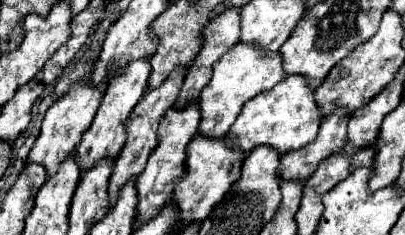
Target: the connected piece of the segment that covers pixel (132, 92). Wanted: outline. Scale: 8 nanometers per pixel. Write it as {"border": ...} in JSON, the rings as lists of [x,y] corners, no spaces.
{"border":[[[144,56],[140,60],[128,62],[122,74],[116,74],[114,78],[110,78],[108,90],[100,102],[100,108],[92,120],[92,126],[82,134],[82,140],[78,144],[78,164],[82,170],[92,168],[94,162],[104,156],[110,156],[110,158],[118,156],[122,144],[126,142],[126,126],[128,126],[130,112],[134,110],[134,106],[140,102],[140,98],[144,96],[144,92],[148,88],[150,70],[152,70],[150,56]]]}

